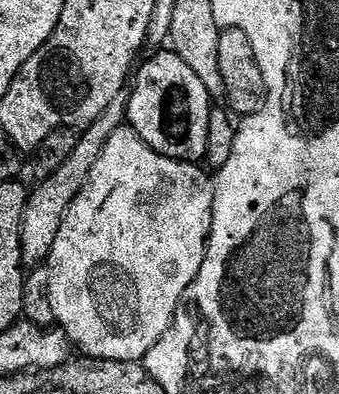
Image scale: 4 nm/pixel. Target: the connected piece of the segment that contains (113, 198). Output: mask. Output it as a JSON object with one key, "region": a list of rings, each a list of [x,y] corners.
{"region":[[[127,123],[118,127],[118,131],[110,135],[110,139],[106,139],[106,147],[102,147],[102,155],[98,155],[98,163],[94,163],[94,171],[90,171],[82,191],[76,196],[74,203],[70,203],[70,211],[66,211],[66,219],[62,219],[58,239],[54,239],[54,251],[50,251],[46,262],[46,268],[50,271],[50,303],[54,303],[56,325],[64,330],[64,334],[72,340],[73,346],[83,356],[97,361],[143,362],[144,356],[160,342],[162,335],[166,335],[166,331],[172,326],[182,295],[196,283],[196,276],[208,250],[208,236],[212,230],[216,187],[213,178],[200,168],[199,164],[191,161],[175,161],[158,155]]]}

